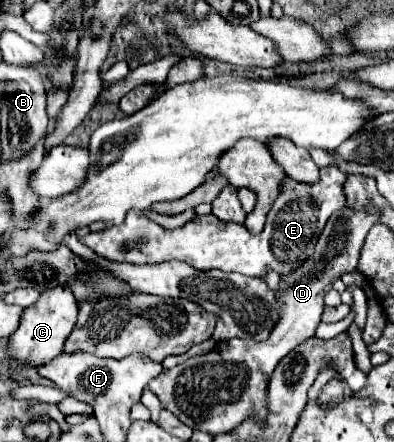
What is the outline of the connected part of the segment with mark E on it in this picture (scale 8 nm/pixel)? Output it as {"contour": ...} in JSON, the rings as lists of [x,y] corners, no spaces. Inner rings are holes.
{"contour":[[[335,166],[321,168],[321,180],[315,184],[301,184],[285,176],[279,186],[279,196],[267,212],[265,228],[259,236],[247,232],[245,226],[231,222],[221,222],[213,214],[197,216],[179,230],[163,230],[159,224],[151,222],[145,214],[131,210],[121,226],[105,228],[103,232],[91,232],[81,242],[89,246],[95,254],[111,262],[129,262],[129,264],[159,264],[165,260],[183,260],[197,270],[219,268],[225,272],[239,272],[245,276],[261,276],[267,266],[277,274],[287,274],[311,256],[315,242],[331,218],[333,212],[345,206],[345,174]]]}

